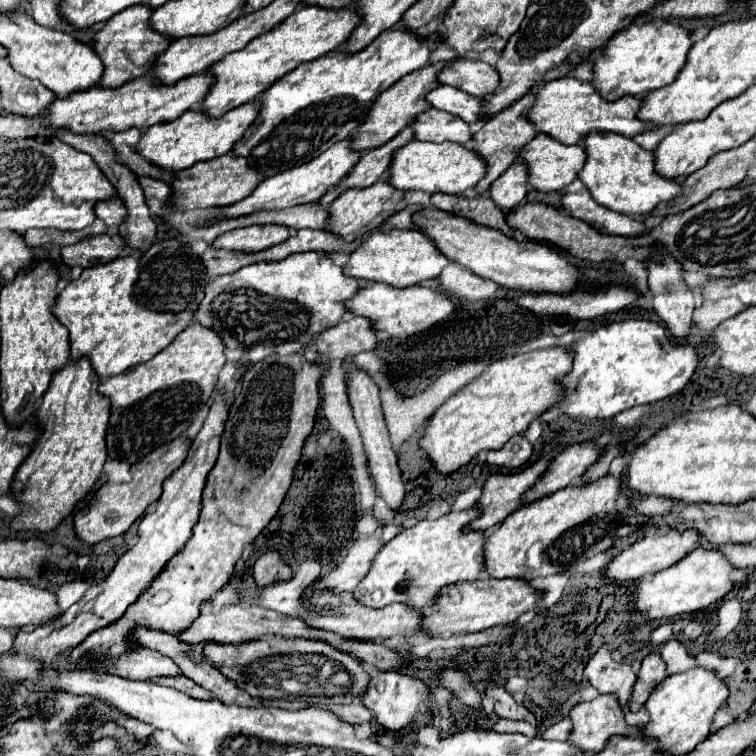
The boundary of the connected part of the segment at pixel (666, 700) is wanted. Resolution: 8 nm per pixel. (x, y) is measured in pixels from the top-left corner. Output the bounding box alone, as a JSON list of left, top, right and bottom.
[643,666,729,754]

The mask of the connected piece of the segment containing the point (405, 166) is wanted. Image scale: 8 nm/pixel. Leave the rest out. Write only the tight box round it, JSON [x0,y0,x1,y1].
[389,140,487,194]

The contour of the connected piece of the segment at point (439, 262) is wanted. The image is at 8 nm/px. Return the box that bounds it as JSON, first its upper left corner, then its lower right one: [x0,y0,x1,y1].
[343,230,453,288]

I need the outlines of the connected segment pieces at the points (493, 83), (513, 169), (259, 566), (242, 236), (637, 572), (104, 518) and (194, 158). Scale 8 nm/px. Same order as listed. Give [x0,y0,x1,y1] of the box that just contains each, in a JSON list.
[[439,58,501,98],[491,160,529,210],[255,552,293,588],[213,224,289,252],[605,526,701,582],[75,434,191,544],[137,102,259,172]]

